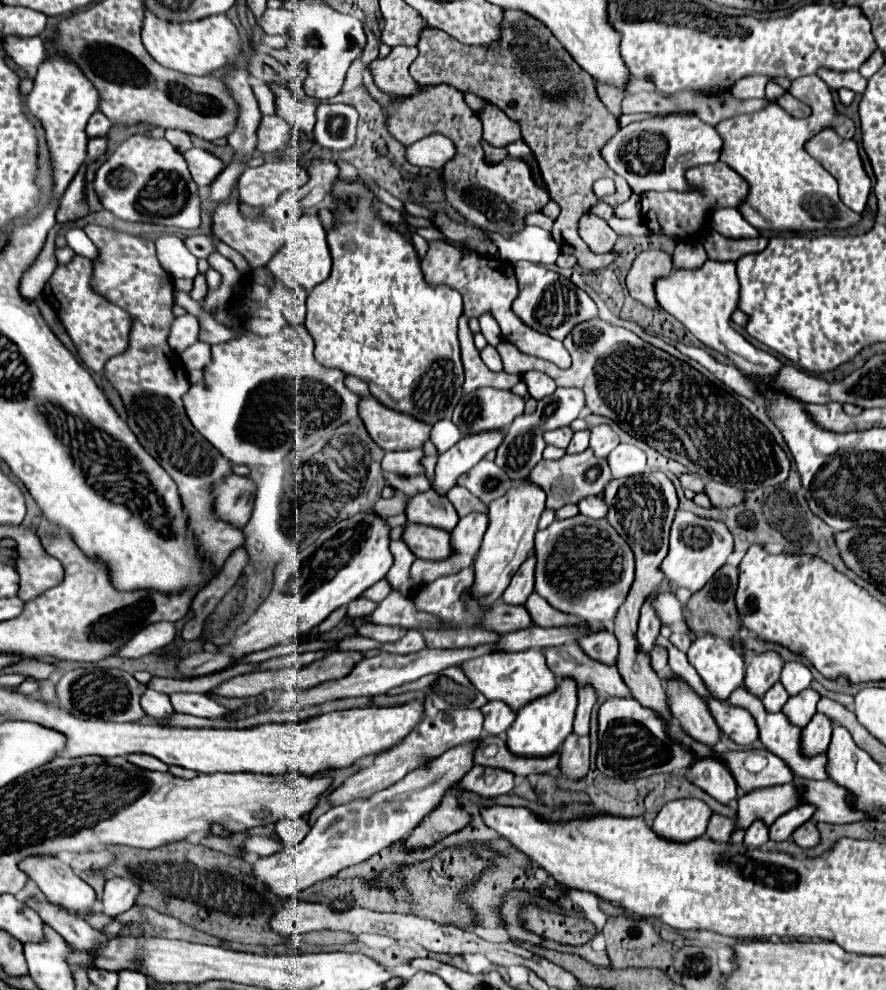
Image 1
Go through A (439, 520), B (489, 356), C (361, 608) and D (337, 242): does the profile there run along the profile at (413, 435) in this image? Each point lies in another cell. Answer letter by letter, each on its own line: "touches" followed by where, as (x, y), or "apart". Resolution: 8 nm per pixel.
A: apart
B: apart
C: apart
D: touches (399, 411)

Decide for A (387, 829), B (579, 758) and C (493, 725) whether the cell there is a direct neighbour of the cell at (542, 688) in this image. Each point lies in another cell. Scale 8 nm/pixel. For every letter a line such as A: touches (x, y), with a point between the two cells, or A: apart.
A: apart
B: apart
C: touches (503, 702)

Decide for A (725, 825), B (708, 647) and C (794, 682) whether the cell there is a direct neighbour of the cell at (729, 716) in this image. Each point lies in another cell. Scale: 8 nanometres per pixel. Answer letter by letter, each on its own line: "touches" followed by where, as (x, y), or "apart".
A: apart
B: touches (717, 699)
C: apart

